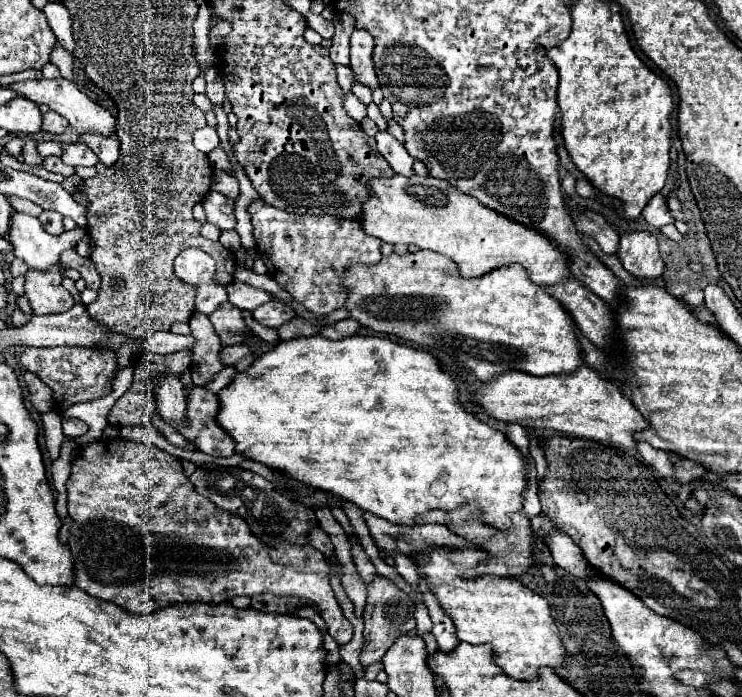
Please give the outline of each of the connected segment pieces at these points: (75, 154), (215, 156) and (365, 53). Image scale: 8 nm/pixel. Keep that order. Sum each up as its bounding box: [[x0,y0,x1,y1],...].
[[61,142,99,166],[207,148,233,172],[351,28,377,88]]

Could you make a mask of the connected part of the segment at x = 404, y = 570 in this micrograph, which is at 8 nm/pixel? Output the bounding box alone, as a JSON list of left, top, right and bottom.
[394,553,421,598]

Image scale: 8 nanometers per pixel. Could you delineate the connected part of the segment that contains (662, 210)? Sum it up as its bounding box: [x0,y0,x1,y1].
[642,193,675,228]

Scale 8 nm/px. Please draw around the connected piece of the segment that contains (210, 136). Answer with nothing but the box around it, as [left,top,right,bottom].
[193,126,219,154]

